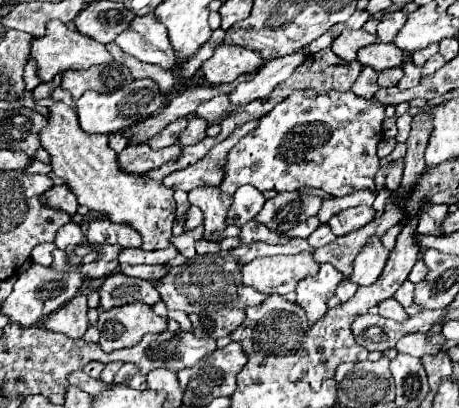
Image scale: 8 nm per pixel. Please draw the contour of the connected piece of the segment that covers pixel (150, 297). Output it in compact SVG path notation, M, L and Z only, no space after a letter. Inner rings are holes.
M119 270L105 278L105 282L99 288L99 294L101 294L103 310L109 310L113 306L123 306L129 302L145 302L145 304L153 306L161 300L161 296L157 294L155 280L131 278Z

